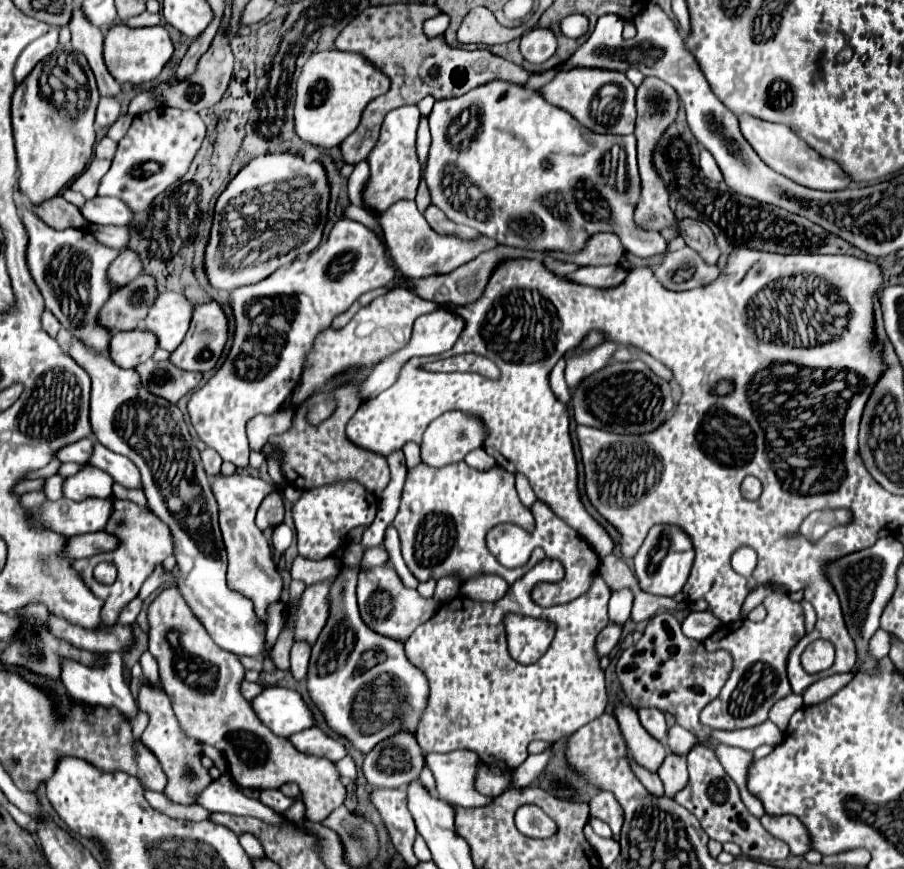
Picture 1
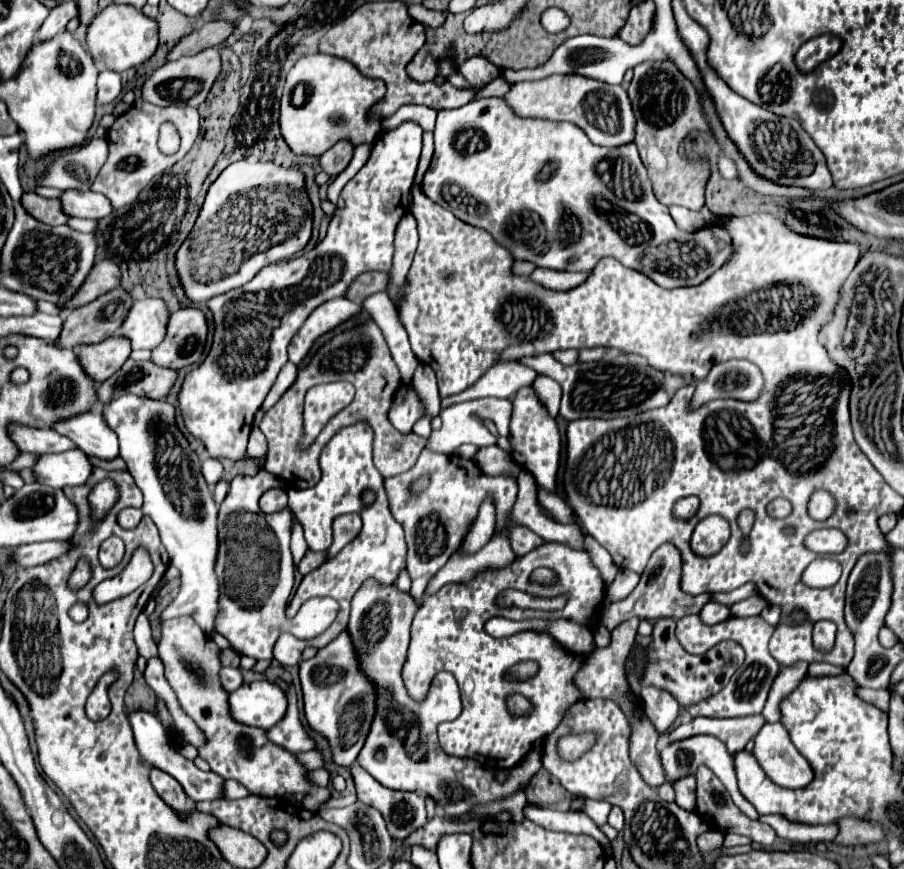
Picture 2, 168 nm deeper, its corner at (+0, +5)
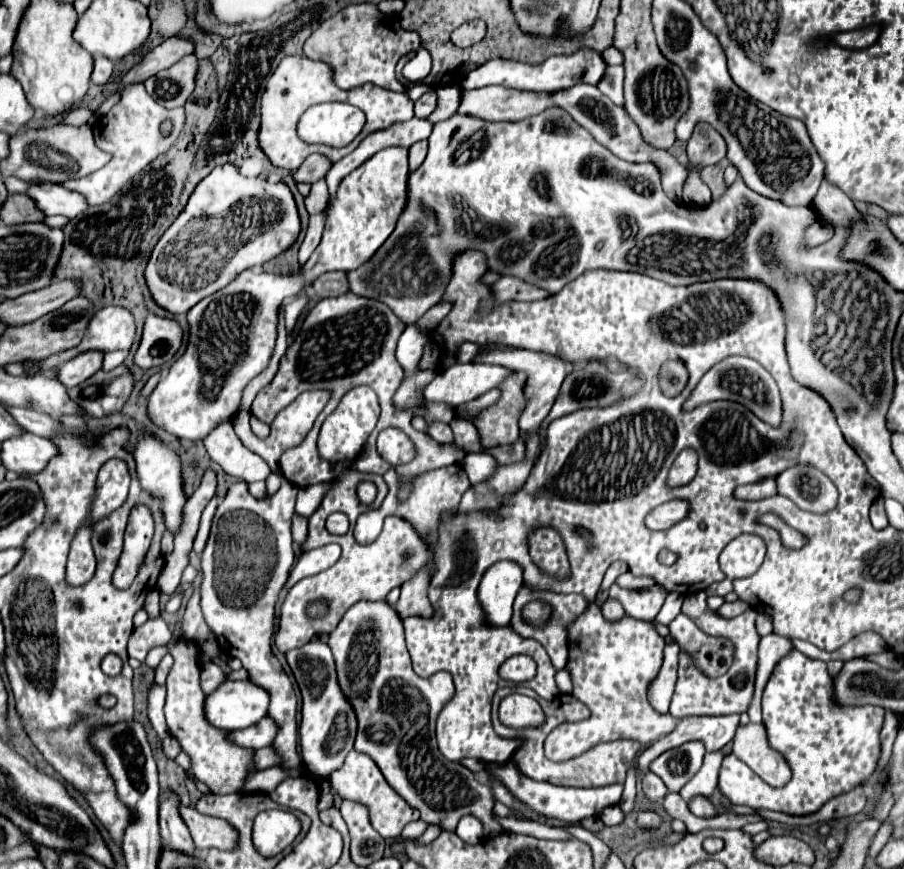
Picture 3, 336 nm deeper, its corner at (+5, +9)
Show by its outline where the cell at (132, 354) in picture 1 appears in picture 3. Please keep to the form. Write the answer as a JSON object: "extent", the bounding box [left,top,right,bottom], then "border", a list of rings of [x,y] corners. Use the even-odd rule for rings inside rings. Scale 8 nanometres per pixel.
{"extent":[58,351,104,389],"border":[[[86,351],[80,353],[76,357],[72,357],[68,363],[64,363],[58,371],[58,379],[70,389],[76,387],[80,383],[84,383],[86,379],[90,379],[96,371],[102,369],[102,359],[104,353],[98,351]]]}

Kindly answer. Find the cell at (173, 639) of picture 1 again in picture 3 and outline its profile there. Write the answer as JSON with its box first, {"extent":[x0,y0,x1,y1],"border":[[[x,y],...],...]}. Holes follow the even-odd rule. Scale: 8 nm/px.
{"extent":[166,621,256,795],"border":[[[182,621],[174,623],[172,629],[172,639],[166,645],[168,653],[174,657],[174,665],[168,673],[166,679],[166,723],[170,729],[170,735],[176,737],[182,745],[182,751],[186,751],[192,757],[192,773],[210,787],[212,793],[226,795],[226,793],[238,793],[246,777],[250,777],[256,767],[254,767],[254,749],[240,747],[228,739],[226,729],[214,727],[204,713],[204,701],[206,693],[200,687],[200,661],[198,661],[198,645],[190,639],[184,637],[182,631]]]}

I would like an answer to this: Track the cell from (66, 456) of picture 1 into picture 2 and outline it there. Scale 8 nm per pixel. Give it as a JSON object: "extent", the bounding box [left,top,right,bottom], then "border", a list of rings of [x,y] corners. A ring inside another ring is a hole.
{"extent":[7,423,75,453],"border":[[[19,423],[7,425],[7,435],[21,451],[29,453],[61,453],[75,449],[75,443],[67,437],[61,437],[57,431],[51,429],[35,429]]]}

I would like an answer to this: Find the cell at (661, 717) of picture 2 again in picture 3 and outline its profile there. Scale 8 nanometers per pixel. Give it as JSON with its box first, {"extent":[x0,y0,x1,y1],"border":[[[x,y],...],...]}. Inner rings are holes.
{"extent":[648,643,678,713],"border":[[[668,643],[664,649],[664,661],[658,675],[648,685],[648,699],[654,711],[668,713],[668,705],[676,685],[676,669],[678,669],[678,645]]]}

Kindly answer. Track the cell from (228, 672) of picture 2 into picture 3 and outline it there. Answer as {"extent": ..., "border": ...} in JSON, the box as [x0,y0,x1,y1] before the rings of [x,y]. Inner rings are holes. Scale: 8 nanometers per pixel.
{"extent":[202,661,226,693],"border":[[[208,661],[204,667],[202,667],[202,689],[204,693],[212,693],[218,685],[222,685],[226,681],[226,673],[214,663],[214,661]]]}

